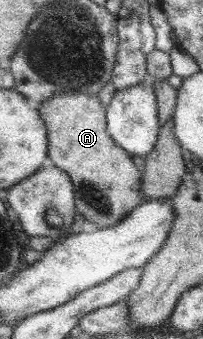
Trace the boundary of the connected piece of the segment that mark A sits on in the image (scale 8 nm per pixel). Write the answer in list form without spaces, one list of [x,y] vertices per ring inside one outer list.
[[[67,92],[44,102],[39,110],[48,129],[49,163],[72,177],[77,212],[98,228],[119,224],[146,200],[133,157],[109,135],[107,111],[96,94]]]

